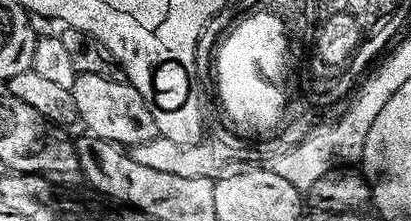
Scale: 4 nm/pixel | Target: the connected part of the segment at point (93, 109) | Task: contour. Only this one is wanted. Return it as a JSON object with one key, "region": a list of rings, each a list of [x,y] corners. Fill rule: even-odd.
{"region":[[[98,73],[77,74],[71,93],[79,122],[88,126],[85,127],[87,134],[128,147],[157,138],[154,113],[150,113],[142,93],[138,93],[131,83],[117,79],[112,75]]]}

